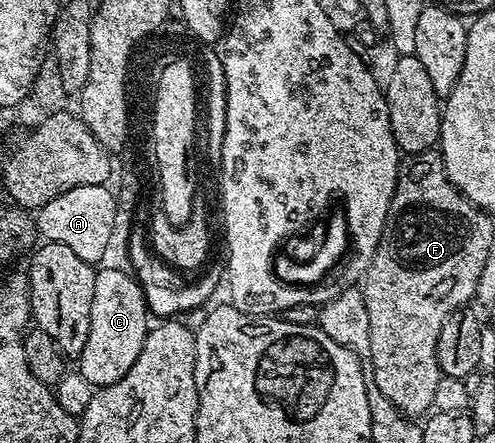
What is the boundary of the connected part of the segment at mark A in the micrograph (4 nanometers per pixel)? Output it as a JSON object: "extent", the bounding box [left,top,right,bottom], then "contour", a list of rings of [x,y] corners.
{"extent":[36,186,117,264],"contour":[[[77,186],[40,207],[36,214],[36,230],[45,241],[64,244],[64,248],[72,248],[80,260],[98,264],[104,256],[117,210],[117,201],[110,187]]]}

